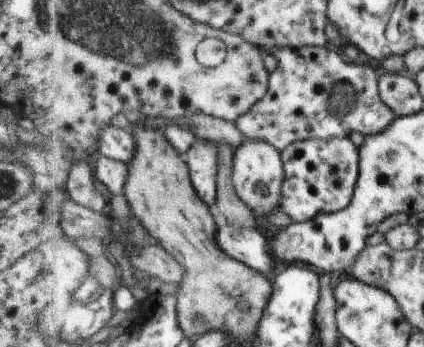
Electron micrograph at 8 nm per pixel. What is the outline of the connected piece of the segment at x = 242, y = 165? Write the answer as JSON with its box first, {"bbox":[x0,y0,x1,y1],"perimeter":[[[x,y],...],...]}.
{"bbox":[232,139,285,214],"perimeter":[[[263,139],[249,140],[235,150],[234,171],[232,174],[237,194],[243,202],[259,214],[269,214],[280,208],[282,184],[285,180],[284,159],[274,144]]]}

